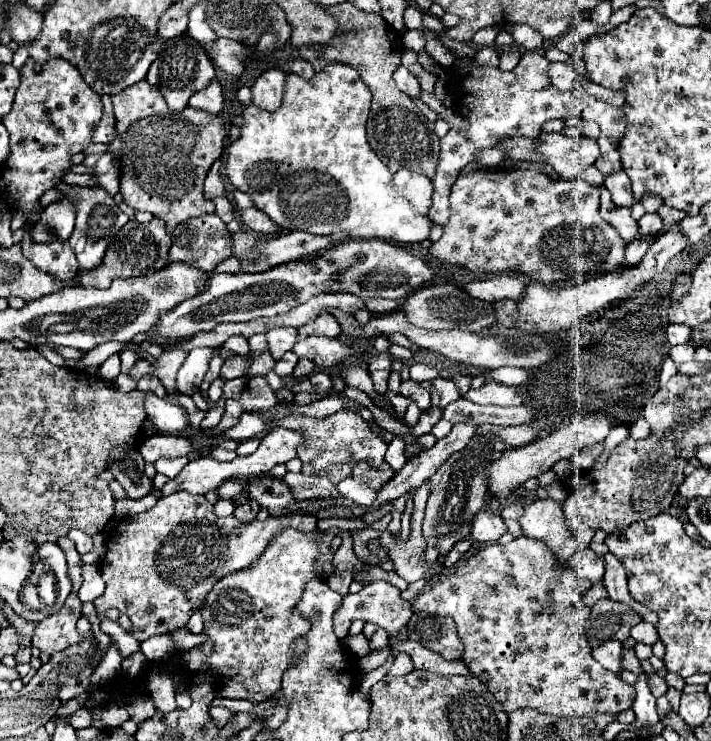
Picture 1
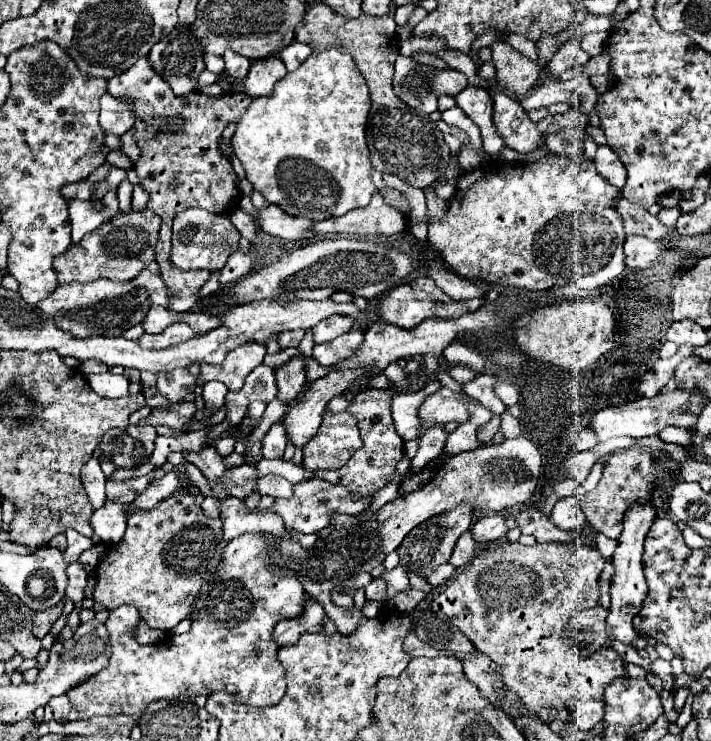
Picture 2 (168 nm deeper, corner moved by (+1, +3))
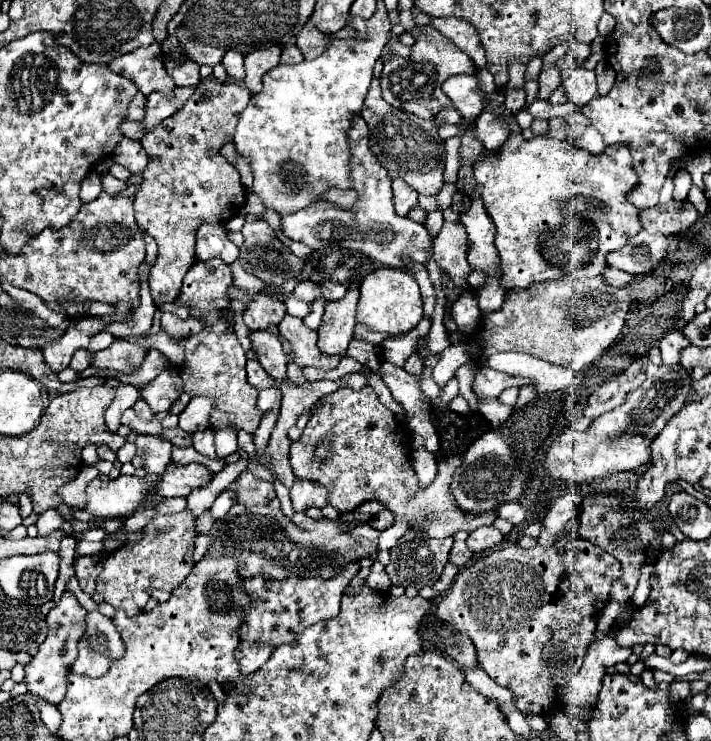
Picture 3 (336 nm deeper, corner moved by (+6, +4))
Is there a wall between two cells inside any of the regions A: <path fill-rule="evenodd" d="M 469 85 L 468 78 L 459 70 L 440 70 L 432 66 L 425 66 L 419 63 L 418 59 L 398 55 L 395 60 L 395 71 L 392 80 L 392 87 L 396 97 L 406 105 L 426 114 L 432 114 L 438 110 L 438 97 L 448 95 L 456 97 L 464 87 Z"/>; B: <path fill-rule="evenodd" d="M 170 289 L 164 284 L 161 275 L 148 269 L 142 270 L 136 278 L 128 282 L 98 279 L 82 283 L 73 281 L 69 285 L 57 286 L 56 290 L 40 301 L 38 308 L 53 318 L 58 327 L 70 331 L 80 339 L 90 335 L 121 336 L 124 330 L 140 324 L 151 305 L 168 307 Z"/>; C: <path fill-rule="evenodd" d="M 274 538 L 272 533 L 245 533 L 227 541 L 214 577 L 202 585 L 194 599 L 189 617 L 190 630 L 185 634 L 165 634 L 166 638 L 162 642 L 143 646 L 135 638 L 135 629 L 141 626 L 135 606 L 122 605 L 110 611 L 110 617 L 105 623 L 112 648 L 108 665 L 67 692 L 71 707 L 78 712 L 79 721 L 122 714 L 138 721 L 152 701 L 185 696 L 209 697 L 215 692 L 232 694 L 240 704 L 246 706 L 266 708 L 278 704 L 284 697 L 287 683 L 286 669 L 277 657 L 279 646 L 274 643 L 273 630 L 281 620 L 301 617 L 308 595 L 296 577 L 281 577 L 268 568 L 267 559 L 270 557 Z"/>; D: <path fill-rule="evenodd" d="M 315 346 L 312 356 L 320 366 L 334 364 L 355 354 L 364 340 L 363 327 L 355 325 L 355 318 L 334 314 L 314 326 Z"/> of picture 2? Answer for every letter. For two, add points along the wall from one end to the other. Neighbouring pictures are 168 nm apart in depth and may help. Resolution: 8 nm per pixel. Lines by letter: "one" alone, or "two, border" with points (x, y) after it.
A: one
B: one
C: one
D: two, border (356, 326), (330, 341), (315, 344)

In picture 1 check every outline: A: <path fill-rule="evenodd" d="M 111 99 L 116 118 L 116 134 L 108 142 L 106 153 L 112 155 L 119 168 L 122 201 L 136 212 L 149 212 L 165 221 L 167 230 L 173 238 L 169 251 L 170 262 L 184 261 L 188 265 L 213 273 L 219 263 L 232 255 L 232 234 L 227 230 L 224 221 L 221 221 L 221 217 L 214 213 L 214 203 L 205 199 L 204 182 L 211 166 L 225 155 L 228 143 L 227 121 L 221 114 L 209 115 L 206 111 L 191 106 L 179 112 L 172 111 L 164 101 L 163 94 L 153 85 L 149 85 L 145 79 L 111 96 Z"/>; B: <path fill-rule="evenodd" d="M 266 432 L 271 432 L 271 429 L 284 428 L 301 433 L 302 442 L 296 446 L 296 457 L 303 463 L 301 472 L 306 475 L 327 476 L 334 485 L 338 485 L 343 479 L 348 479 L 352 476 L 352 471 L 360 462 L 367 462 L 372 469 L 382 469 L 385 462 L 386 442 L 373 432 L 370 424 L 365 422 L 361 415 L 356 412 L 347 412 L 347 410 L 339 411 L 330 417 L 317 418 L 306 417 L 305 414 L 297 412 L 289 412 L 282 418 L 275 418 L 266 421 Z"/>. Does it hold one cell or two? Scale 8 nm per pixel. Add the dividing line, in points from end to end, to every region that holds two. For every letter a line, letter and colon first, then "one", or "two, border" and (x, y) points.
A: two, border (213, 212), (183, 220), (172, 233)
B: one

